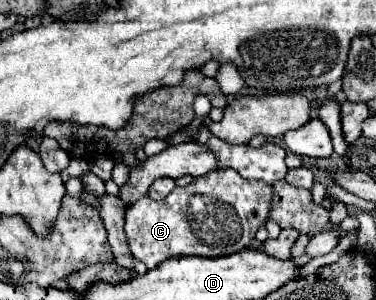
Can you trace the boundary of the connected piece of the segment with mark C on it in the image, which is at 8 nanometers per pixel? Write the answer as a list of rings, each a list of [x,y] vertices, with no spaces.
[[[234,169],[210,171],[210,175],[202,175],[186,187],[174,187],[162,201],[144,195],[138,203],[128,205],[124,221],[128,247],[148,269],[154,269],[176,255],[232,255],[246,249],[258,227],[266,223],[270,199],[272,187],[262,181],[246,181]]]

